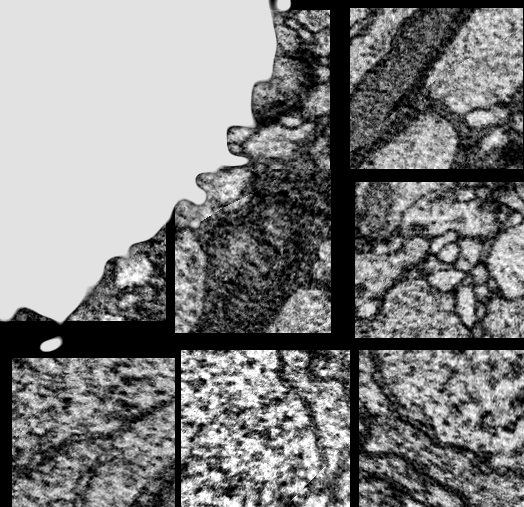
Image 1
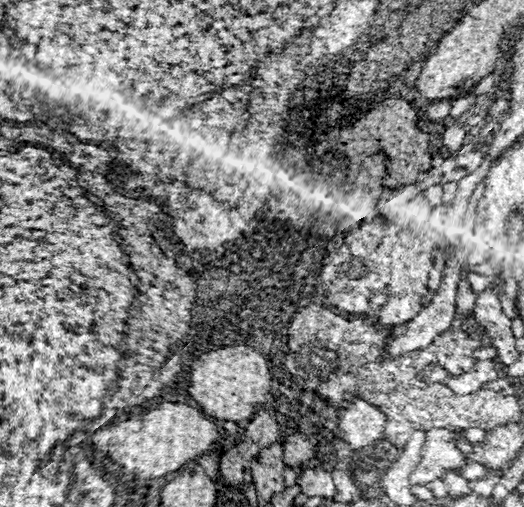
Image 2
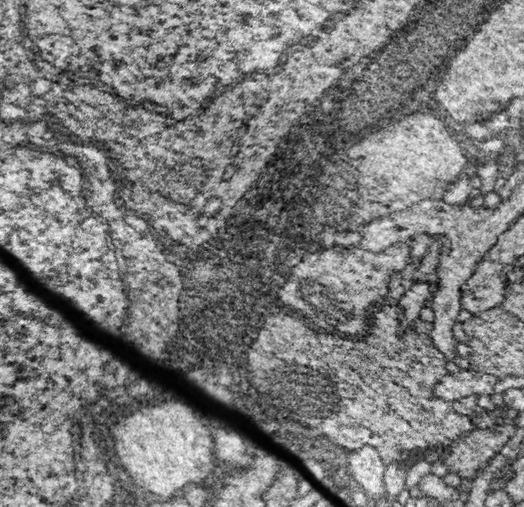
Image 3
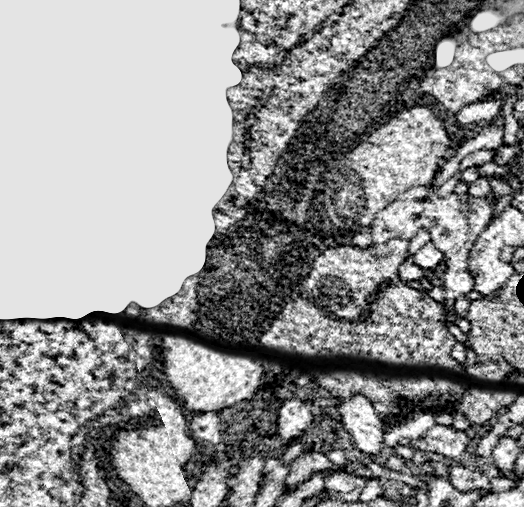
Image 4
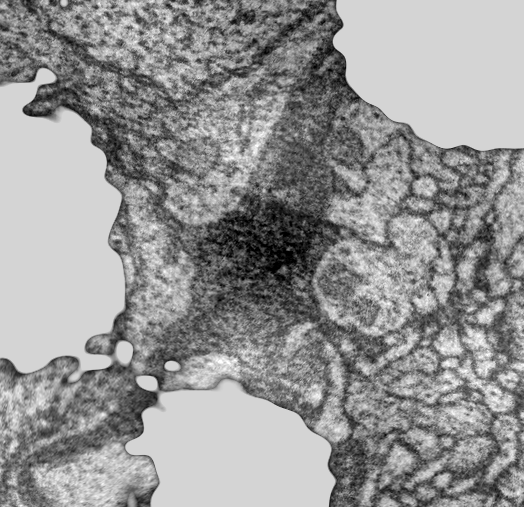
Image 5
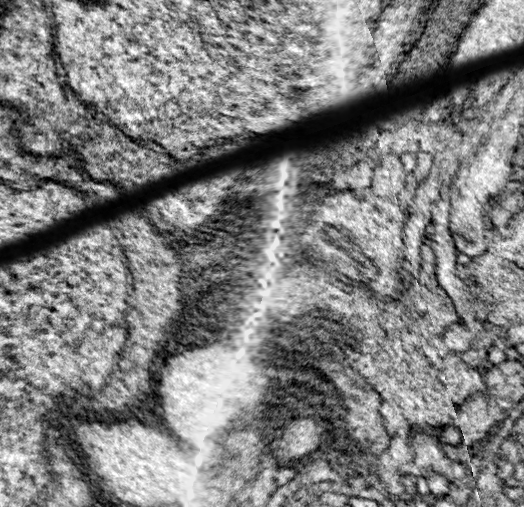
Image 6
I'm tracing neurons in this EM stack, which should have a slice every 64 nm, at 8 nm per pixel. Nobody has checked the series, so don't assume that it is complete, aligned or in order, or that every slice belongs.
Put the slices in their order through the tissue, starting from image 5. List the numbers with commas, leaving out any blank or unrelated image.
5, 2, 6, 3, 4, 1

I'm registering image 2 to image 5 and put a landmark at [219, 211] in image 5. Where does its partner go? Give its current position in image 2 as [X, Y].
[223, 232]

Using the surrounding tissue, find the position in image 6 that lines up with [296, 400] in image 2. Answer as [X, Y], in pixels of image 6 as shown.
[290, 382]

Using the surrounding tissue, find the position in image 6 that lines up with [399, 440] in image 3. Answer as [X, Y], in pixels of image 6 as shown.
[411, 414]

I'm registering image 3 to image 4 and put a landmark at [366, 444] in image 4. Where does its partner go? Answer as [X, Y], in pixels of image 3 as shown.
[377, 499]

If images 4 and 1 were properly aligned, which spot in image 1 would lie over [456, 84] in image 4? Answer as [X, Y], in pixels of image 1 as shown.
[459, 88]

